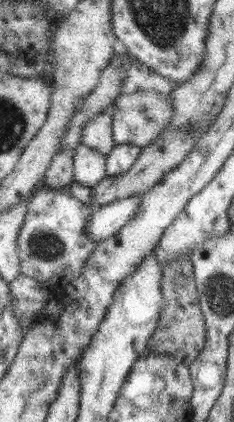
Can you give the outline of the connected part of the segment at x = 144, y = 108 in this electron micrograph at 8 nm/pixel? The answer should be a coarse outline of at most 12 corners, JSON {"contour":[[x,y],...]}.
{"contour":[[120,93],[111,111],[114,141],[141,148],[174,117],[171,96]]}

